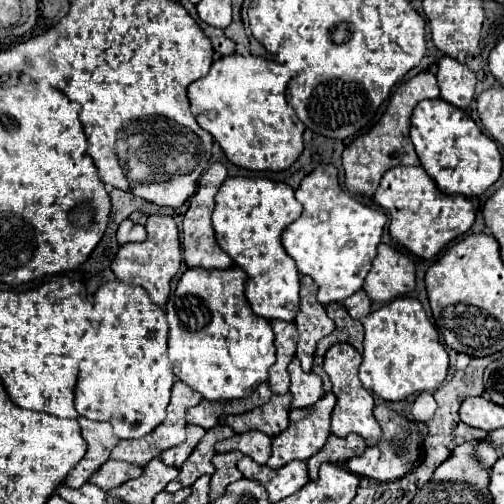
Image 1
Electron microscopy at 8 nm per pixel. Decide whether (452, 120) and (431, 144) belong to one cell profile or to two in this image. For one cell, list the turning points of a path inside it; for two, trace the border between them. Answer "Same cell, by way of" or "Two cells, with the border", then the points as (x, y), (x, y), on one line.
Same cell, by way of (442, 133)

